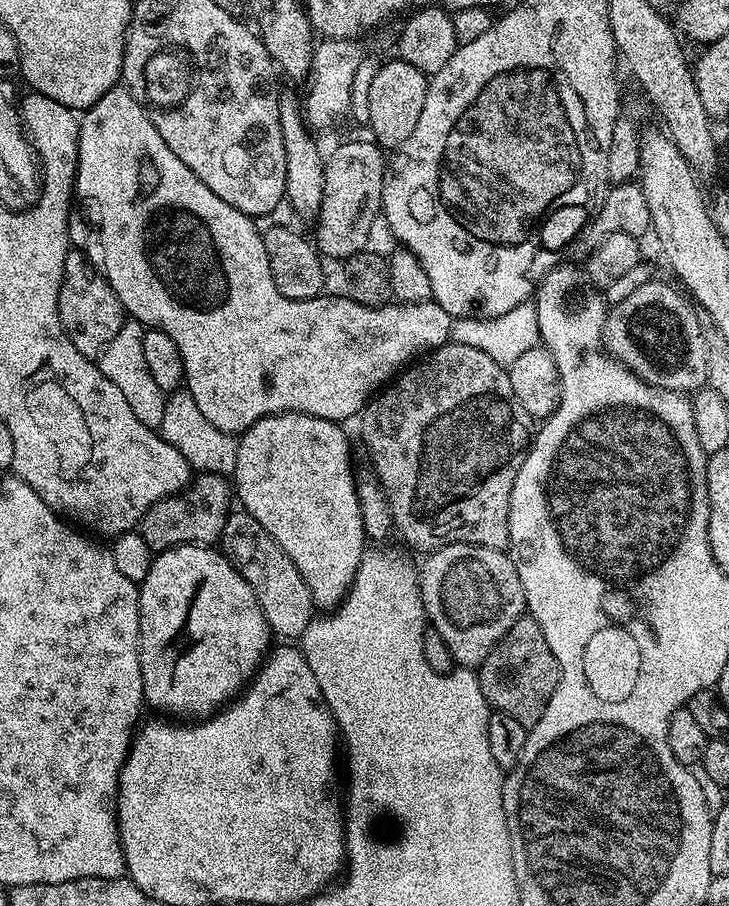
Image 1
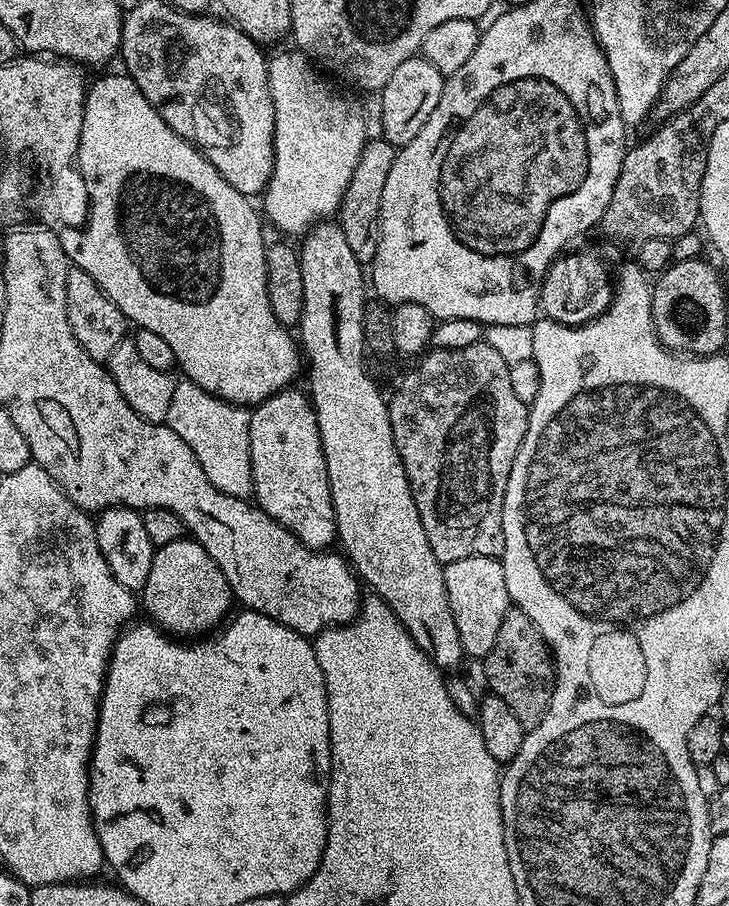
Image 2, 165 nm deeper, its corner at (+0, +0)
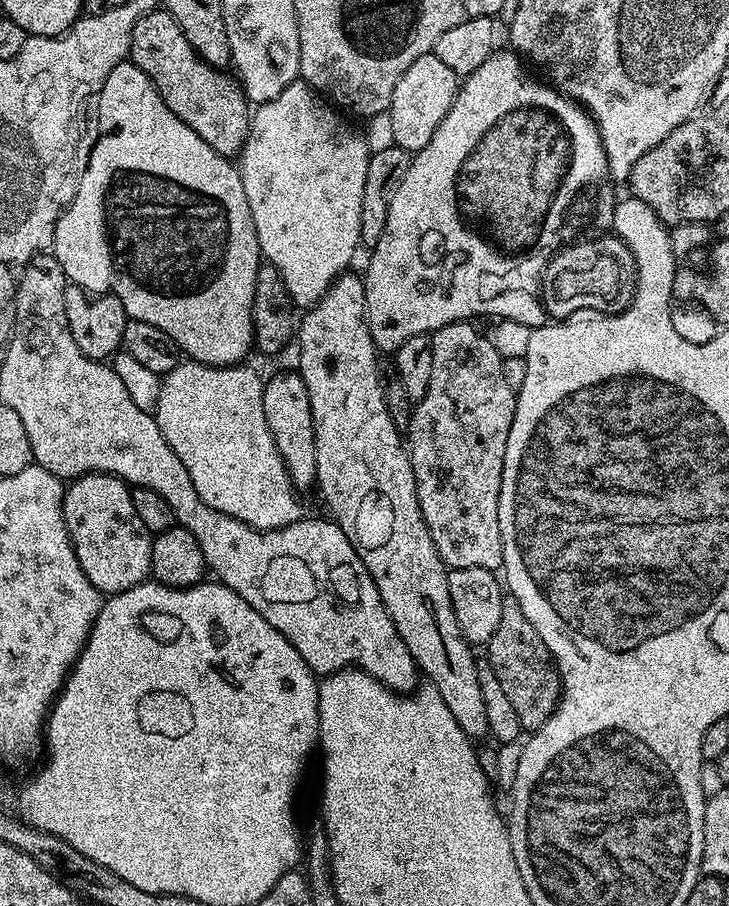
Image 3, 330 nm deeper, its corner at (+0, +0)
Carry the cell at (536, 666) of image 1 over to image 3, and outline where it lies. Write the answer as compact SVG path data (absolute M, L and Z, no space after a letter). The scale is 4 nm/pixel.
M511 594L504 597L502 618L498 618L498 630L488 640L486 651L486 663L494 670L494 678L498 678L506 699L514 705L521 729L528 734L537 732L560 703L560 671L556 669L552 651L538 638L538 630L534 630L530 618L522 614L522 606Z

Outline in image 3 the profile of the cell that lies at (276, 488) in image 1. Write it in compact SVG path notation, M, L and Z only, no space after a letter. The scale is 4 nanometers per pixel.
M299 371L276 372L264 381L262 406L266 410L266 422L278 446L278 454L286 466L292 485L297 490L312 488L316 483L316 443L314 442L314 422L310 410L310 394L306 382Z

